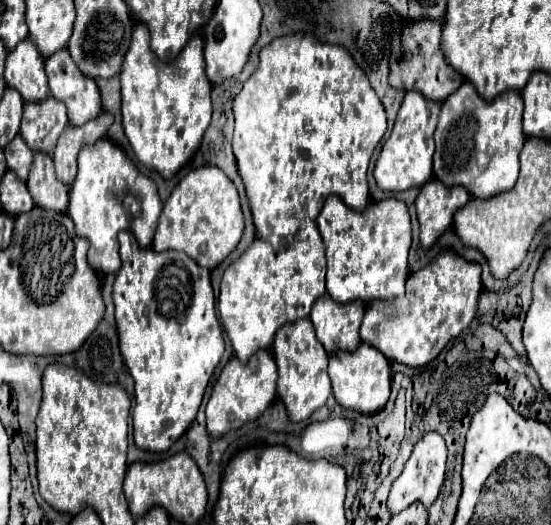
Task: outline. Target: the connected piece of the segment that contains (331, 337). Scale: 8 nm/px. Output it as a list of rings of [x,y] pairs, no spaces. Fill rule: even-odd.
[[[323,295],[313,303],[309,319],[325,351],[335,353],[357,349],[357,345],[361,343],[359,325],[363,313],[363,301],[349,301],[349,305],[341,305],[333,301],[329,295]]]

